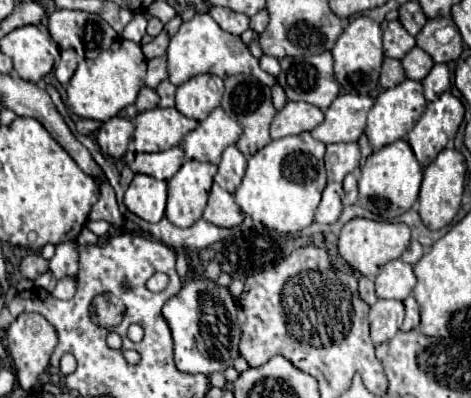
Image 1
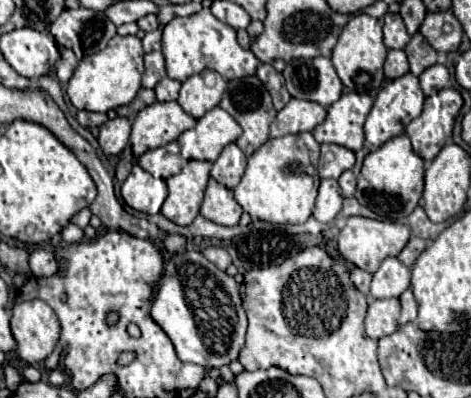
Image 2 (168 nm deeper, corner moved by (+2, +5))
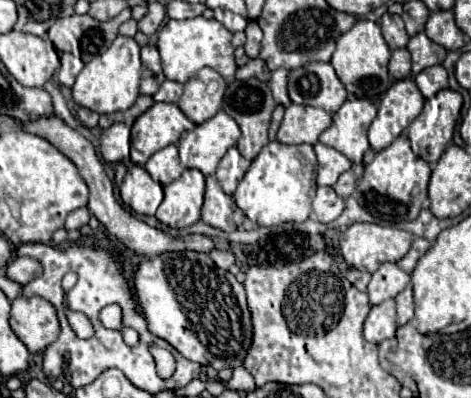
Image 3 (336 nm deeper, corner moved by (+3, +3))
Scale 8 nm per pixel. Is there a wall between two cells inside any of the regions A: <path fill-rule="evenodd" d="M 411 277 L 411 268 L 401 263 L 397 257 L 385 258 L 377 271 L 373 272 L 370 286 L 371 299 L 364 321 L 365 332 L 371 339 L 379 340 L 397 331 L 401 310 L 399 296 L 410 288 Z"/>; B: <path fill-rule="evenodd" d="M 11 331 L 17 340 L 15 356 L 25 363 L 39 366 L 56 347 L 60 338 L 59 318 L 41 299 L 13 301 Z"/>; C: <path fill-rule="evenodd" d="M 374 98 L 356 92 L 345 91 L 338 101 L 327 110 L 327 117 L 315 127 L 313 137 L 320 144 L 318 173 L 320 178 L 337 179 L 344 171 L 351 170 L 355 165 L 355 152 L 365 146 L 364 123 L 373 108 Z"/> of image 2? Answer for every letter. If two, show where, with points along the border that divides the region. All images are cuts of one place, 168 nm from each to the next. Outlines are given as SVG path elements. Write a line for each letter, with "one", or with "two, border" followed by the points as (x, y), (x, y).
A: two, border (371, 298), (385, 298), (398, 298)
B: one
C: two, border (320, 144), (323, 142), (340, 144), (354, 152)

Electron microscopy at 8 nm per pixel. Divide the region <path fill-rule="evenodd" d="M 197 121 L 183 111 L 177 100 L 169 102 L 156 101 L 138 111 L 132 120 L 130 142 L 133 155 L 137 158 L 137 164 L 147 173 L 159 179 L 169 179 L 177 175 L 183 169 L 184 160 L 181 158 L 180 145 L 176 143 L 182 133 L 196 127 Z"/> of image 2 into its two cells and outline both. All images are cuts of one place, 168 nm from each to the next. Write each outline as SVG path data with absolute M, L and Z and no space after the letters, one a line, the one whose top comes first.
M177 100L156 101L138 111L132 120L130 142L136 158L176 141L182 133L196 127L197 121L183 111Z
M176 141L147 151L137 158L137 164L147 173L163 180L177 175L183 169L184 162L181 158L180 145Z

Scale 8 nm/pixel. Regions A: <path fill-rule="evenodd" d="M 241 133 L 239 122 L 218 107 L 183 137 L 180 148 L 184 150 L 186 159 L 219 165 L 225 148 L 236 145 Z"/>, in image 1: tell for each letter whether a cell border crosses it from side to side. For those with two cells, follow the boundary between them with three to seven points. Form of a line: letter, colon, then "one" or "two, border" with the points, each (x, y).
A: one

